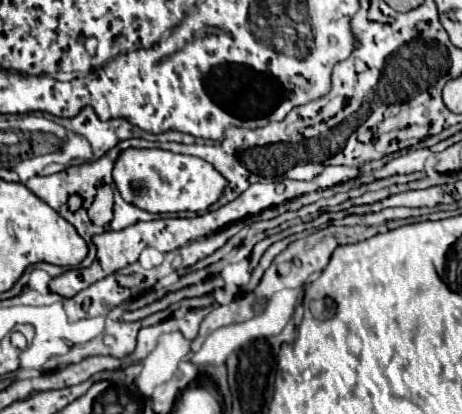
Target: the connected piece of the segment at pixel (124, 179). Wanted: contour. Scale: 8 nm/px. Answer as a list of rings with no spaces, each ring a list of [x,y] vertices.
[[[128,149],[122,151],[114,163],[114,183],[124,201],[148,213],[180,213],[180,211],[206,211],[214,205],[228,187],[228,181],[208,161],[176,155],[162,149]]]

